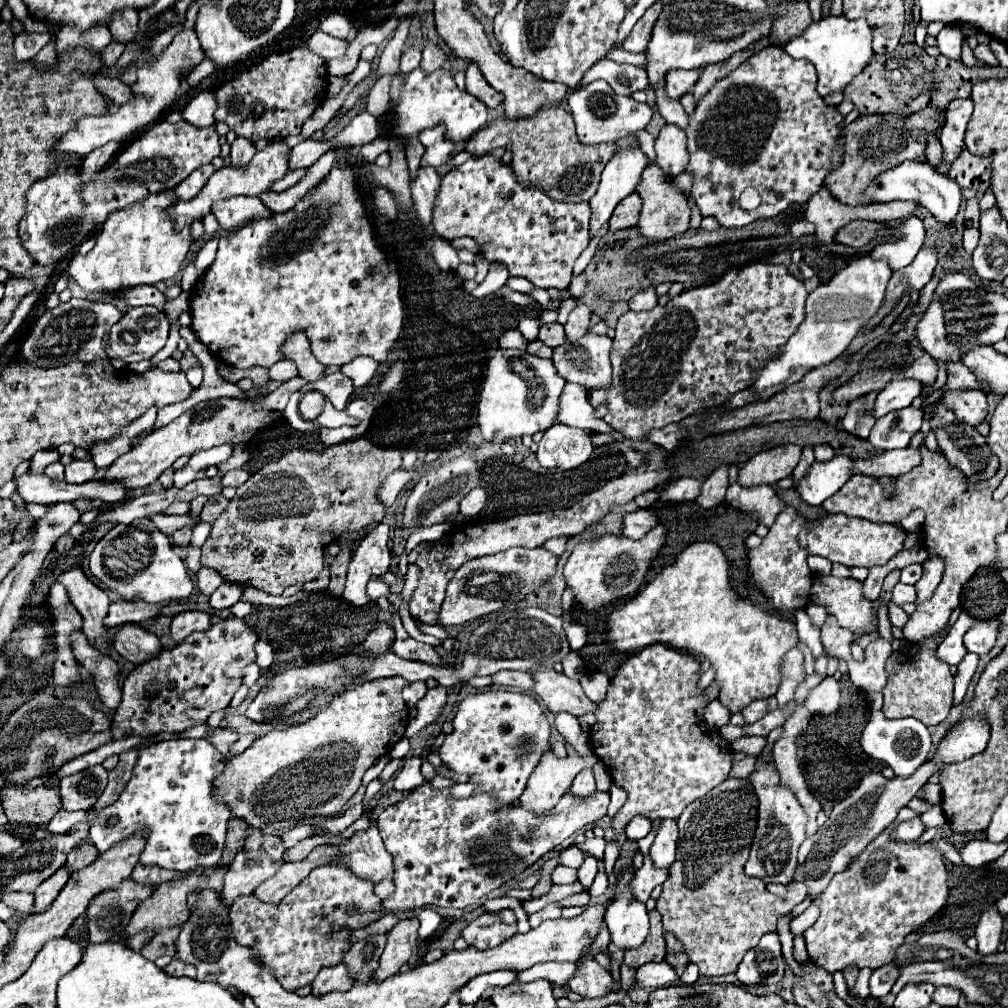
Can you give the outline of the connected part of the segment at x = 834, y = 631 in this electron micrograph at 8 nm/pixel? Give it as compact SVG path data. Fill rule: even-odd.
M828 616L824 624L824 633L821 634L821 642L830 656L850 660L850 644L854 640L854 634L846 628L840 628L840 624L834 620L834 616Z

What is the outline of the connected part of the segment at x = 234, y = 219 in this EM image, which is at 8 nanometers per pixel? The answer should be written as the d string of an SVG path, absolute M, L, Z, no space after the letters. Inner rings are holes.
M236 196L230 200L222 200L214 204L212 214L216 216L220 228L228 234L242 228L248 220L262 220L272 216L272 212L256 196Z

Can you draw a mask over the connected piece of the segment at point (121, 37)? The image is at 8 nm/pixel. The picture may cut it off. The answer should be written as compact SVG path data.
M126 10L126 12L118 12L118 16L114 16L114 20L108 24L108 30L112 32L112 38L116 42L122 44L130 44L136 38L136 30L138 30L138 12L134 10Z

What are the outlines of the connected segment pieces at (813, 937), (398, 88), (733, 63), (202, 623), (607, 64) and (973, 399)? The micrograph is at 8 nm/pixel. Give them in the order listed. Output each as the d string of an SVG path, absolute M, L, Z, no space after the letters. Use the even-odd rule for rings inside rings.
M890 828L814 898L822 912L804 932L804 938L810 960L828 972L850 964L874 970L888 964L904 936L928 922L948 900L944 858L934 850L932 842L894 844L888 832Z
M416 68L408 74L396 72L390 80L390 100L394 102L394 114L392 122L388 124L388 130L394 140L406 142L410 138L418 138L422 130L436 128L444 124L446 132L444 136L452 142L466 142L472 134L476 134L480 128L486 126L488 108L472 94L460 90L454 82L454 76L440 68L434 72L424 72L422 68Z
M742 50L742 52L736 52L736 54L732 54L730 58L718 62L718 64L706 66L706 68L702 70L702 74L700 74L700 80L694 84L694 90L692 90L694 102L700 102L700 100L706 96L706 92L712 88L712 84L716 84L716 80L726 78L738 64L746 62L750 54L752 54L750 50Z
M186 610L172 618L170 624L170 636L176 644L184 642L192 632L202 632L204 628L212 626L212 616L208 612L198 610Z
M608 58L598 60L602 64L602 80L606 80L616 94L630 96L636 90L644 90L648 86L648 76L642 66L634 64L618 64Z
M942 390L942 400L946 408L950 408L958 420L976 426L980 424L988 414L986 394L980 390Z

